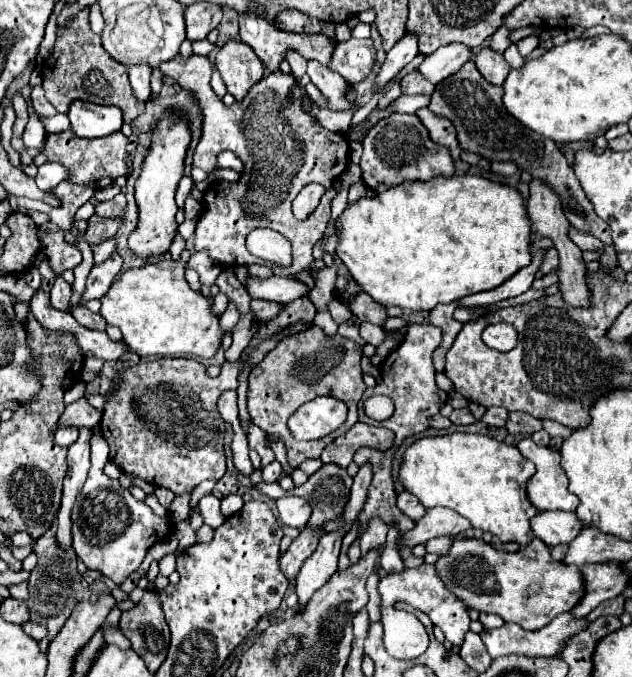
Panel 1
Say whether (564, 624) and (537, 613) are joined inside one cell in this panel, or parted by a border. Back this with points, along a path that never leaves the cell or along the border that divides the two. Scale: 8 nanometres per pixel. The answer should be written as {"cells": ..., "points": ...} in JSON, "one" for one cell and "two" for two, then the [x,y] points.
{"cells":"two","points":[[505,622],[513,622],[526,630],[539,630],[547,626],[560,614],[569,613]]}

